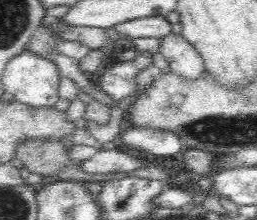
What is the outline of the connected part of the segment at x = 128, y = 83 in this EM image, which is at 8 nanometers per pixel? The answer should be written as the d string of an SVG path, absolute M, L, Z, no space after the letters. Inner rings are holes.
M137 53L133 61L110 65L109 68L106 68L103 75L99 78L99 85L97 85L97 87L105 91L109 97L117 102L125 101L125 99L133 99L133 97L136 97L142 91L142 89L137 88L139 84L136 79L139 74L141 74L143 70L147 69L147 67L152 63L152 57L144 57L140 53Z

